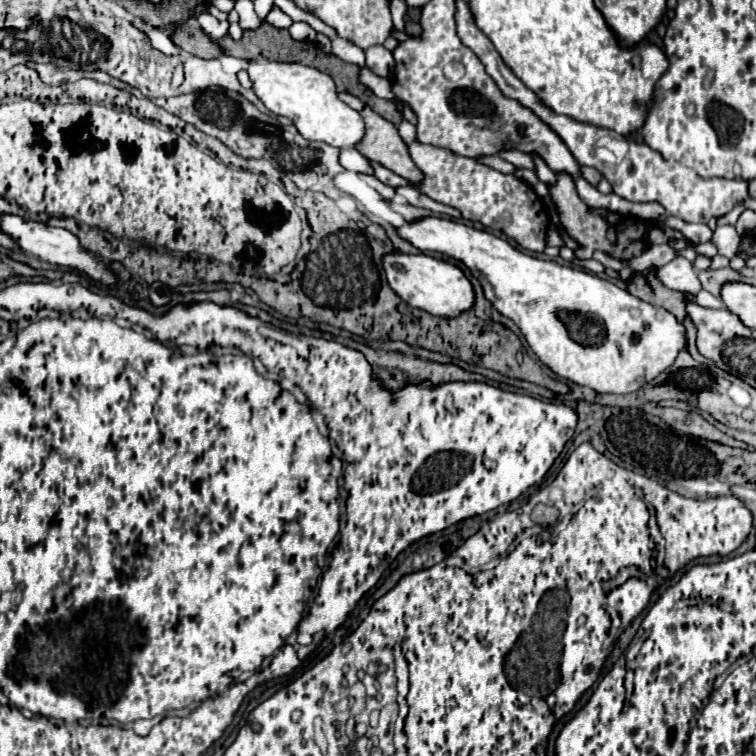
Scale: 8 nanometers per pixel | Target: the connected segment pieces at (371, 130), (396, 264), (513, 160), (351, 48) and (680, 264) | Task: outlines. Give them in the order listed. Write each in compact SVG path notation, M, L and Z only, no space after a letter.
M340 94L340 100L344 100L350 108L362 110L362 116L366 120L366 136L358 148L360 154L380 162L388 170L406 178L408 182L420 184L424 180L424 174L410 158L408 146L400 138L398 128L352 94Z
M390 252L382 256L382 264L390 288L414 308L426 310L434 316L458 316L460 312L470 310L474 304L474 292L470 280L458 266L450 262L432 258L428 254Z
M502 148L498 156L504 158L504 160L508 160L510 164L514 164L514 166L518 166L518 168L534 168L532 158L530 158L528 154L524 154L524 152L516 150L516 148Z
M334 38L334 40L332 40L332 54L338 56L340 60L344 60L344 62L358 64L358 66L364 68L364 62L366 62L364 50L356 48L352 42L348 42L348 40L344 40L344 38Z
M678 256L672 262L668 262L666 266L662 266L658 270L658 276L672 290L686 290L692 294L698 294L702 290L700 280L692 268L692 262L688 262L682 256Z

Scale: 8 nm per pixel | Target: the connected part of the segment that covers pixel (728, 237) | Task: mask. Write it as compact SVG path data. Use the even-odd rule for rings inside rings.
M724 224L724 226L718 226L714 230L712 242L718 246L718 254L732 258L738 252L740 236L738 236L738 232L736 232L736 228L732 224Z

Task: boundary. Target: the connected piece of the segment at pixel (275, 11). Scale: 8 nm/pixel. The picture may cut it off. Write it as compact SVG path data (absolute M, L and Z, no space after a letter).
M276 4L270 8L270 12L266 14L264 22L268 22L274 28L288 28L292 24L292 18L288 14L284 14Z

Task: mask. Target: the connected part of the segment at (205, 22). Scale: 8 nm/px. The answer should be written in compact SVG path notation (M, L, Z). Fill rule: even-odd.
M200 14L196 20L200 22L200 26L204 28L204 32L206 32L210 38L220 40L220 38L226 38L226 36L228 36L228 28L230 28L230 22L228 22L228 20L220 22L220 20L212 18L210 14Z

